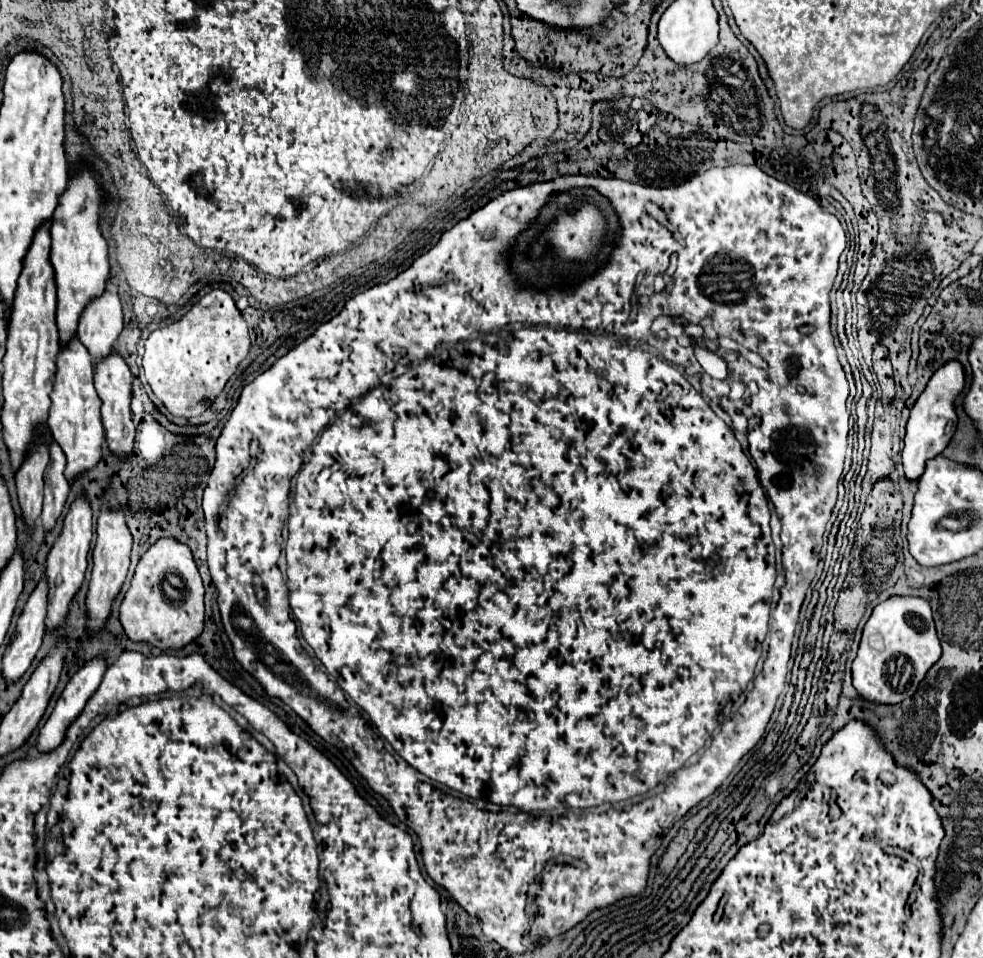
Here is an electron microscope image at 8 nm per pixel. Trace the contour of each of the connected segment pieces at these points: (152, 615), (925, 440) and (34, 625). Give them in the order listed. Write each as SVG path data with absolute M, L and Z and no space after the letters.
M176 539L156 541L138 561L130 589L120 607L120 623L132 641L144 641L162 651L184 649L204 629L204 585L192 551Z
M952 361L944 367L940 367L932 379L928 381L928 387L924 393L918 397L910 411L910 419L906 425L906 435L904 435L904 449L902 449L902 467L904 467L904 477L906 481L918 481L920 475L924 473L926 461L934 459L940 455L948 441L952 439L956 431L956 411L954 411L954 399L956 395L964 389L964 369L960 363Z
M44 579L38 583L34 593L30 595L14 637L4 651L2 657L2 679L6 683L16 683L30 667L32 659L36 657L42 637L44 637L44 619L46 619L46 583Z

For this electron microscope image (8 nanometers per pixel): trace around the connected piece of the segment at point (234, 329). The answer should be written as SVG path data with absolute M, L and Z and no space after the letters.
M212 289L192 305L178 323L170 323L150 333L142 367L152 393L164 403L164 407L176 417L190 419L212 405L238 369L240 361L246 359L248 351L248 325L236 309L234 299L222 289Z

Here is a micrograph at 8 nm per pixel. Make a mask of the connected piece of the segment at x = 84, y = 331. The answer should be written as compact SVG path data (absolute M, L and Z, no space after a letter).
M118 293L100 295L94 299L80 317L78 323L78 341L92 355L92 363L100 363L104 357L114 353L114 343L124 329L122 321L122 303Z

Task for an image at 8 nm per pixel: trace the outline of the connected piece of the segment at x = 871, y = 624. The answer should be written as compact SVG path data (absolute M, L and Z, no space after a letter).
M890 597L874 607L864 625L858 655L852 661L852 685L866 701L880 705L902 703L916 693L920 681L940 655L942 647L928 601L920 597Z

